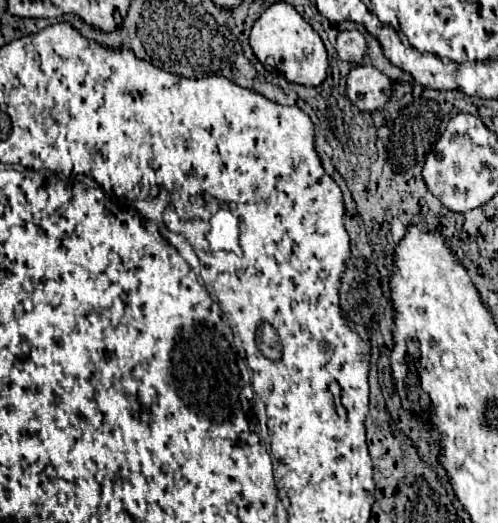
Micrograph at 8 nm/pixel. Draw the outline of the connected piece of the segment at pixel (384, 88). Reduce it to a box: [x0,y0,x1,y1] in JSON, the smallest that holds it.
[346,66,392,112]

